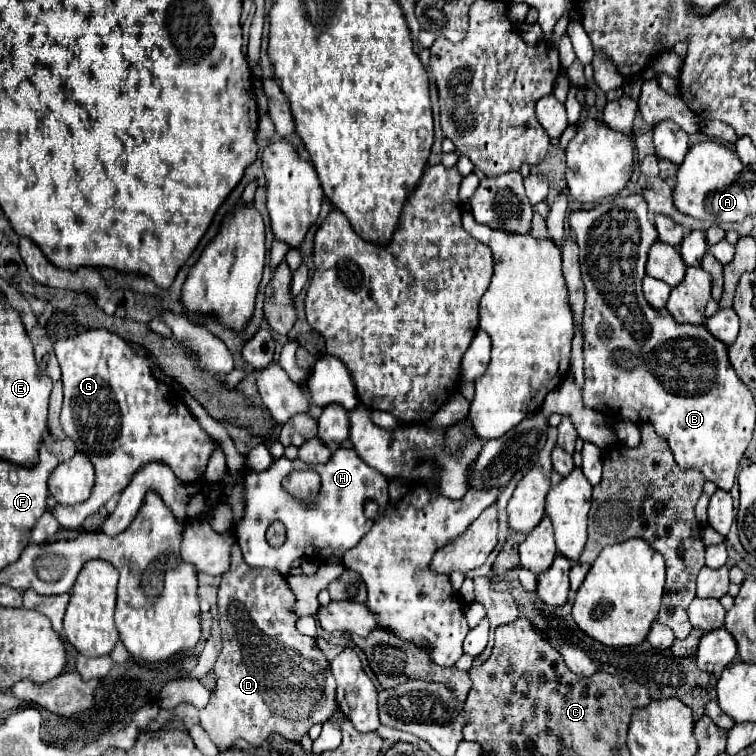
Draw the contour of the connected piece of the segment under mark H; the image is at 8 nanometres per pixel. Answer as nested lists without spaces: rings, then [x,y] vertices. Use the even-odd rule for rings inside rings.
[[[338,447],[328,463],[324,465],[306,465],[300,459],[274,459],[264,471],[248,471],[246,473],[246,521],[238,525],[238,545],[242,547],[244,561],[256,569],[274,569],[280,575],[288,575],[292,569],[292,561],[298,557],[342,557],[344,551],[358,545],[362,535],[366,535],[374,519],[364,515],[364,501],[372,499],[382,509],[388,505],[388,479],[366,465],[354,449]],[[306,469],[320,473],[322,489],[316,505],[304,505],[282,491],[282,479],[292,471]],[[272,521],[282,521],[286,525],[286,543],[280,549],[268,549],[264,541],[264,533]]]

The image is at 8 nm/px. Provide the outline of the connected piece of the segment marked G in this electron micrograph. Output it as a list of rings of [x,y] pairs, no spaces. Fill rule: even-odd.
[[[88,329],[82,335],[58,339],[54,343],[54,351],[62,369],[62,381],[64,381],[64,405],[60,413],[60,423],[70,437],[78,451],[84,453],[94,469],[96,469],[96,485],[86,503],[66,507],[66,505],[54,505],[54,515],[58,517],[58,523],[64,529],[78,529],[84,519],[92,513],[96,513],[102,505],[108,503],[110,497],[116,493],[122,493],[122,489],[130,483],[130,477],[136,469],[140,469],[144,463],[150,461],[164,461],[168,463],[174,473],[184,481],[196,481],[206,471],[206,461],[212,453],[212,439],[210,435],[200,427],[196,417],[186,407],[180,391],[174,391],[170,383],[160,383],[154,375],[148,363],[134,355],[134,351],[128,347],[128,343],[106,331],[106,329]]]

